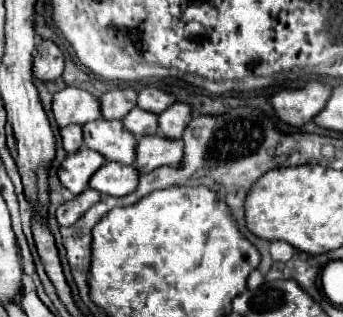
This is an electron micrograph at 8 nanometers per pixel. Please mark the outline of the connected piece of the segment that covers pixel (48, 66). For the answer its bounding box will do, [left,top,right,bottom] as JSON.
[34,39,64,81]

